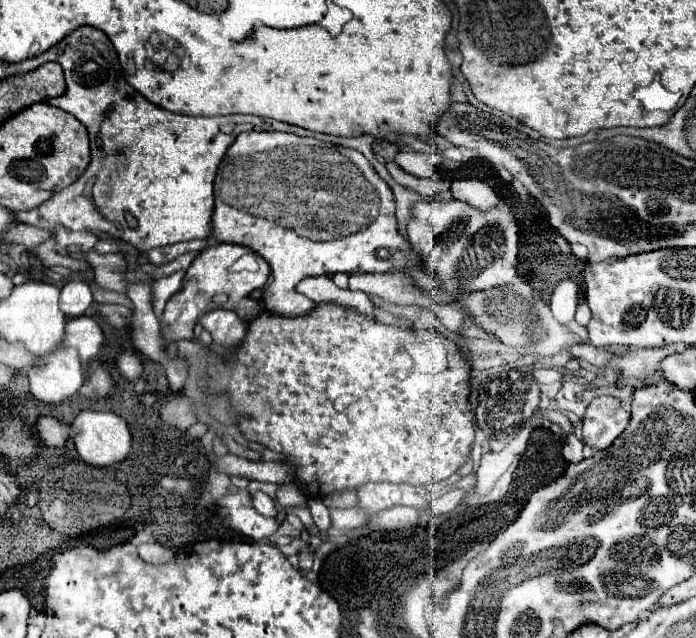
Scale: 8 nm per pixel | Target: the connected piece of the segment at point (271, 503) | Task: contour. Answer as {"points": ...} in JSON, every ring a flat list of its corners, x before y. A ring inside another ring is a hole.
{"points":[[255,492,255,494,251,494,251,504,253,504,253,508,255,508,259,514,263,514,263,516,273,516,273,518,275,518,275,516,279,514,275,500,273,500,271,496,267,496,265,492]]}

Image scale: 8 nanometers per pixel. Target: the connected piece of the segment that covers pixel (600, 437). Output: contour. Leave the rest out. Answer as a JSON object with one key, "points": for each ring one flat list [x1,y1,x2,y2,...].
{"points":[[599,396,587,406,583,418,583,442,593,450,605,450,627,428,629,412,613,396]]}

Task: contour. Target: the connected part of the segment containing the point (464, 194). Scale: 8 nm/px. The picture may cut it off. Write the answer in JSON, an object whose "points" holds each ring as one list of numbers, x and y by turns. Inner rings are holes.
{"points":[[459,180,459,182,453,182,451,194,453,194,455,200,463,200,463,202,467,202,473,208,479,208,483,212,501,204,501,200,493,192,493,188,487,186,485,182,479,182,479,180]]}

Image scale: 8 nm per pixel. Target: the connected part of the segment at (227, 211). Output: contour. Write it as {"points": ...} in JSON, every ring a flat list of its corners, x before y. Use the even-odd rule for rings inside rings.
{"points":[[241,132,235,142,229,146,223,162,219,164,217,170,217,178,215,178,215,212,213,212,213,236,219,242,231,242,231,244,239,244,239,246,247,246,251,250,255,250,259,256,265,258,265,262,271,266,273,270,273,284,265,290,265,302,267,308,281,314,281,316,303,316,307,312,311,312,315,303,307,297,299,294,295,290,295,284,307,276,323,276,323,274,337,274,337,272,403,272,407,264,415,264,415,262,401,262,401,246,387,246,387,224,395,222,395,198,391,188,387,186,385,180,379,178,379,174,373,170,373,166,365,160,365,156,353,148,343,148,337,144,329,144,329,142,321,142,317,138,299,138,295,134,285,134,285,132],[379,248,387,248,389,250,389,258,381,260,375,256,375,252]]}

